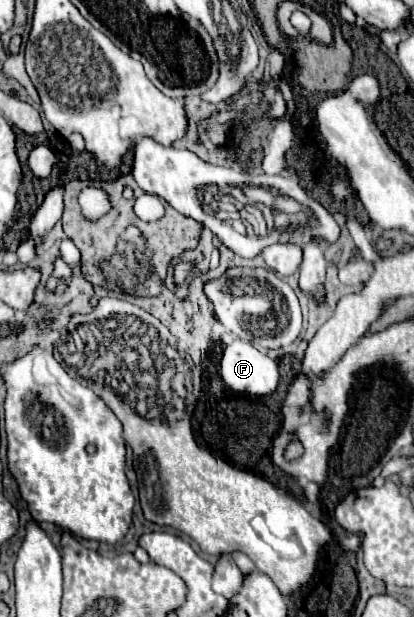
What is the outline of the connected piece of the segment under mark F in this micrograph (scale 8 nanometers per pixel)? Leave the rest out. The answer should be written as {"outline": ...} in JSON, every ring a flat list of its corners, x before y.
{"outline":[[244,340,226,346,220,374,230,390,250,396,268,396,280,382,278,362]]}

